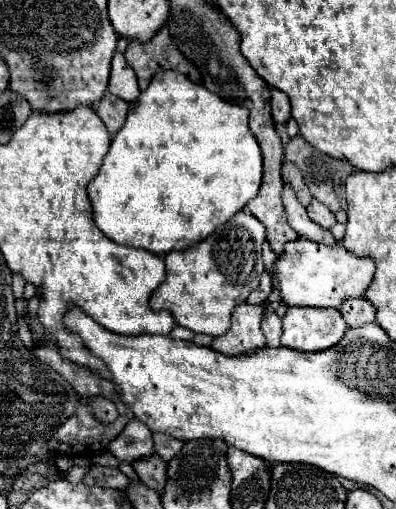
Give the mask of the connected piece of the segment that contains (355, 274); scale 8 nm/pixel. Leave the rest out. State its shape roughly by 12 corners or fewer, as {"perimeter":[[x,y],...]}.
{"perimeter":[[299,238],[275,262],[287,306],[341,308],[375,262]]}

